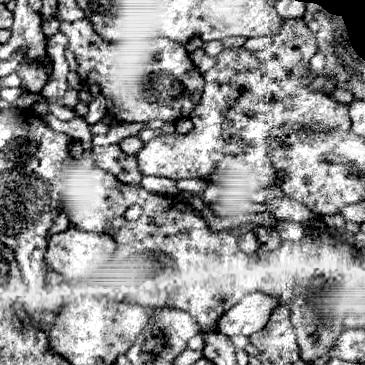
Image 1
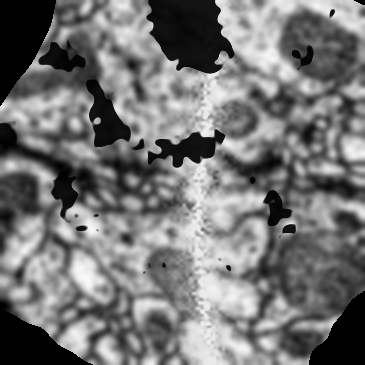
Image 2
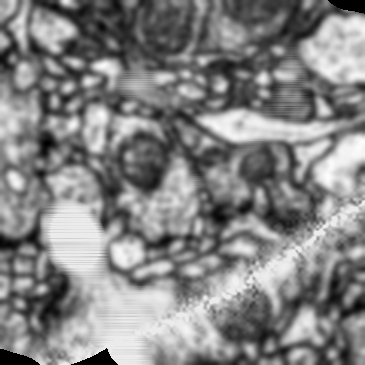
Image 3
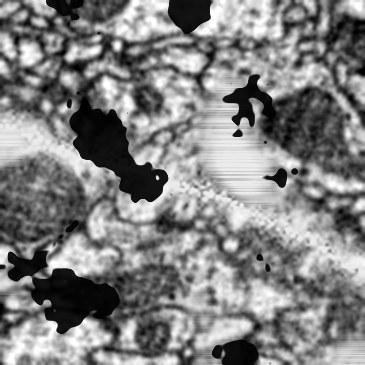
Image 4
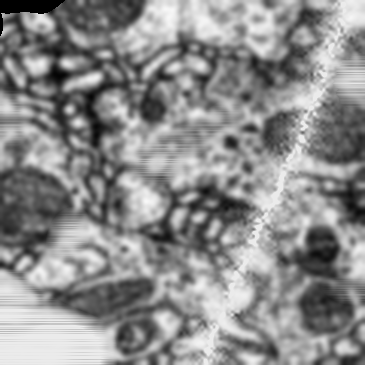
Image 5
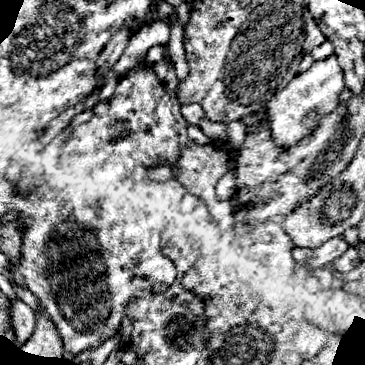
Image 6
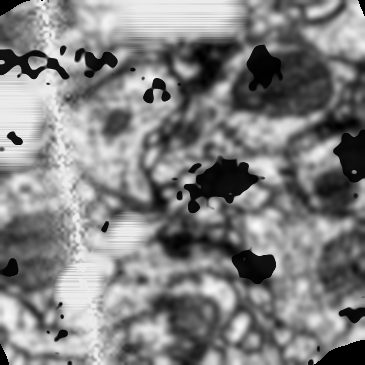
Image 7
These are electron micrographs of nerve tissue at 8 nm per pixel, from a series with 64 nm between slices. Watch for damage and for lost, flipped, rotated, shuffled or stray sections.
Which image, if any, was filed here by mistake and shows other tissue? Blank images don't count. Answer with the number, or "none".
3

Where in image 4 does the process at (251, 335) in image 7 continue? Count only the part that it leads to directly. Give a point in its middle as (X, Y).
(201, 363)

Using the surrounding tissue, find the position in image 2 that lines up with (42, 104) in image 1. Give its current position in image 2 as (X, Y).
(337, 174)

